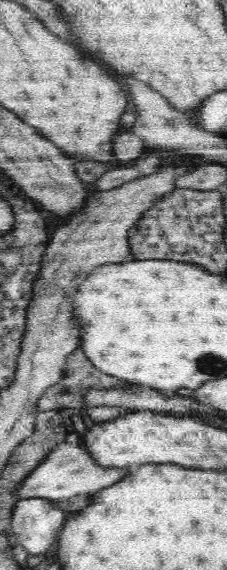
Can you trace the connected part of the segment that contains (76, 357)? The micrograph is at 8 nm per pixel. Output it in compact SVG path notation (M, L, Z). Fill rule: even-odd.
M81 347L72 351L66 360L64 375L58 383L52 385L40 396L36 404L37 413L50 411L58 408L69 408L72 411L80 411L83 407L83 393L88 389L132 389L136 385L126 383L118 377L104 375L102 371L96 370L90 360L84 356Z

